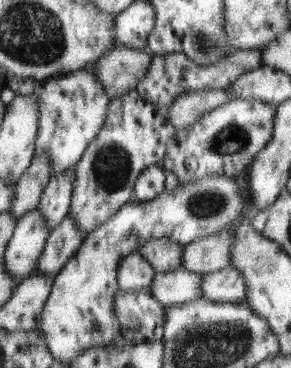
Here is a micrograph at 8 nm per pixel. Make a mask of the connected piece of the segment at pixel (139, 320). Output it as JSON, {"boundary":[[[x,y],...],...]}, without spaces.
{"boundary":[[[119,289],[114,299],[114,308],[120,323],[121,336],[131,336],[138,343],[163,339],[166,306],[159,303],[149,291]]]}

